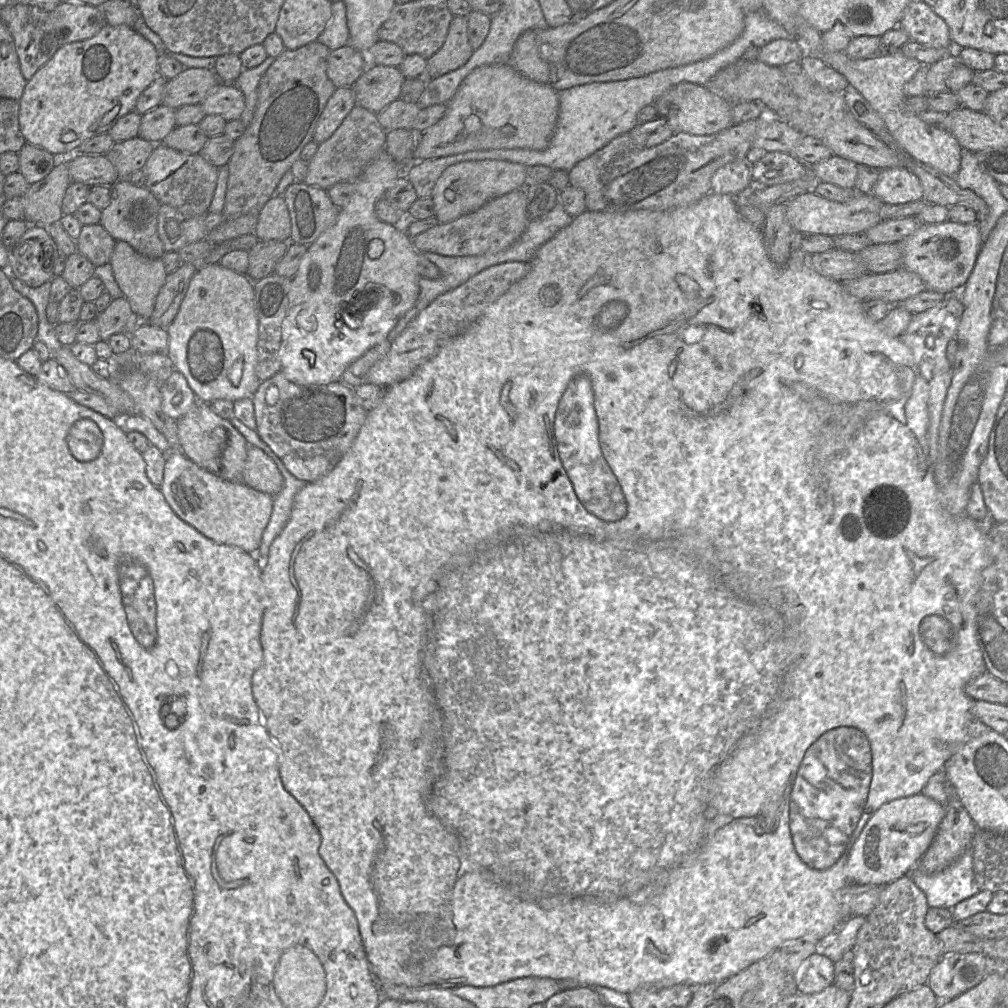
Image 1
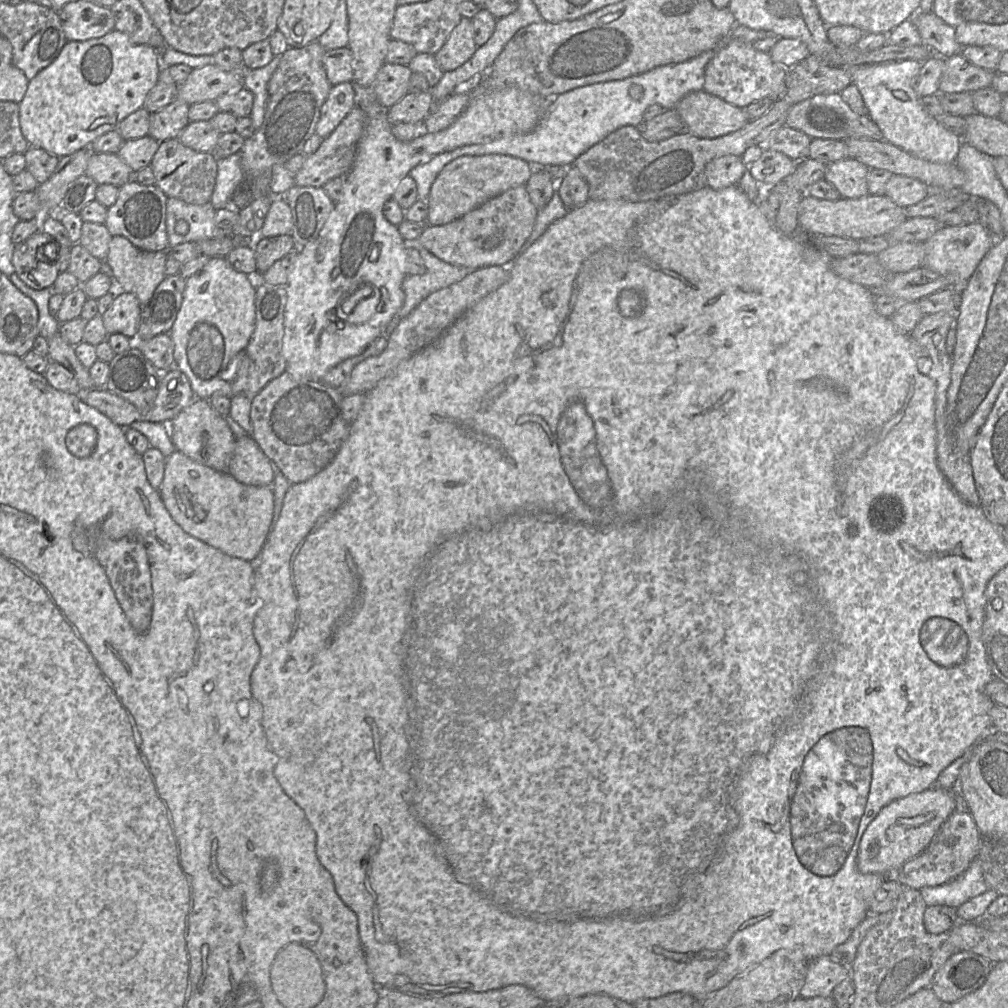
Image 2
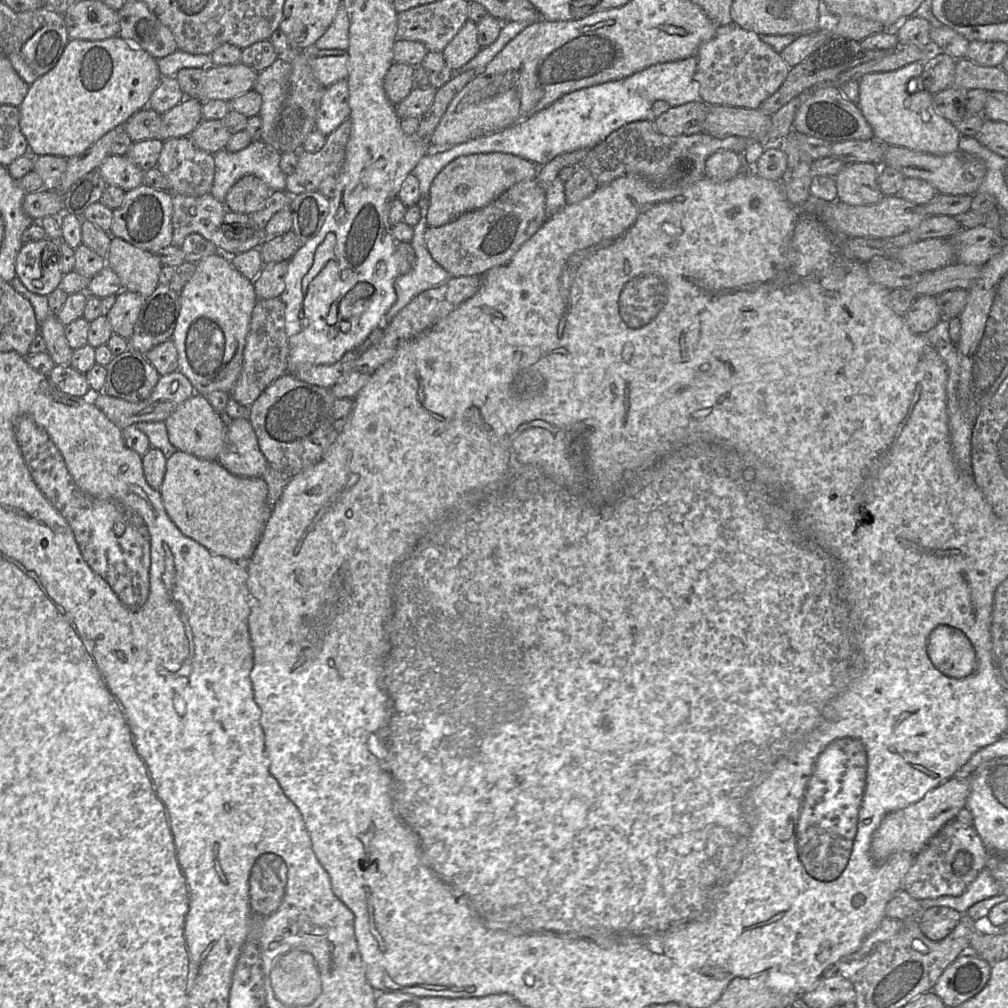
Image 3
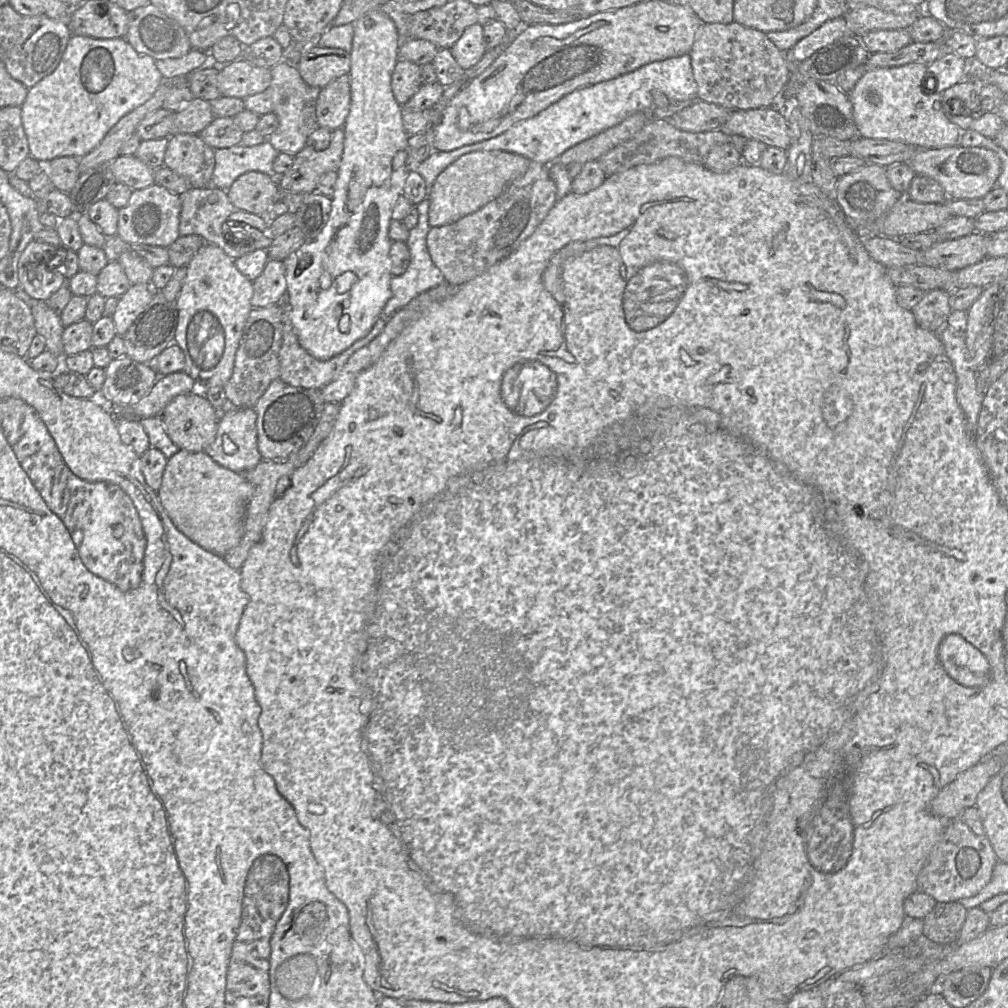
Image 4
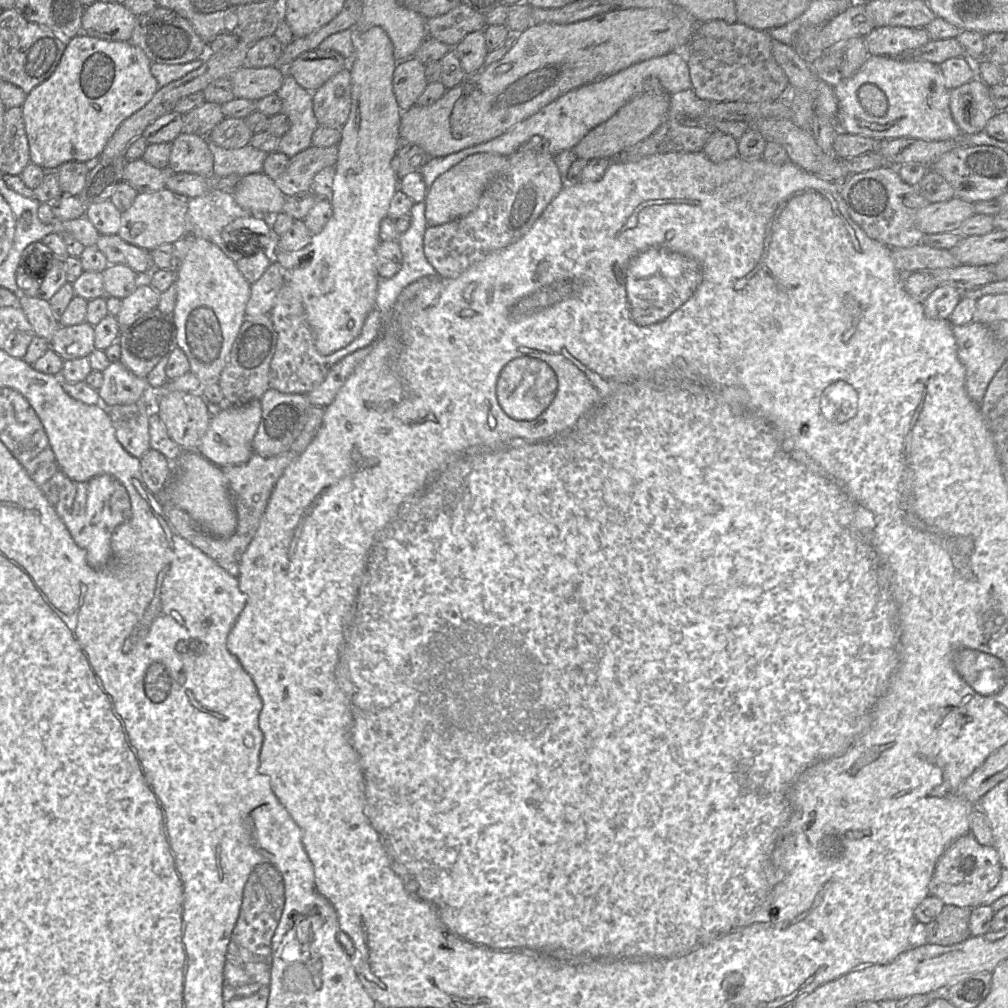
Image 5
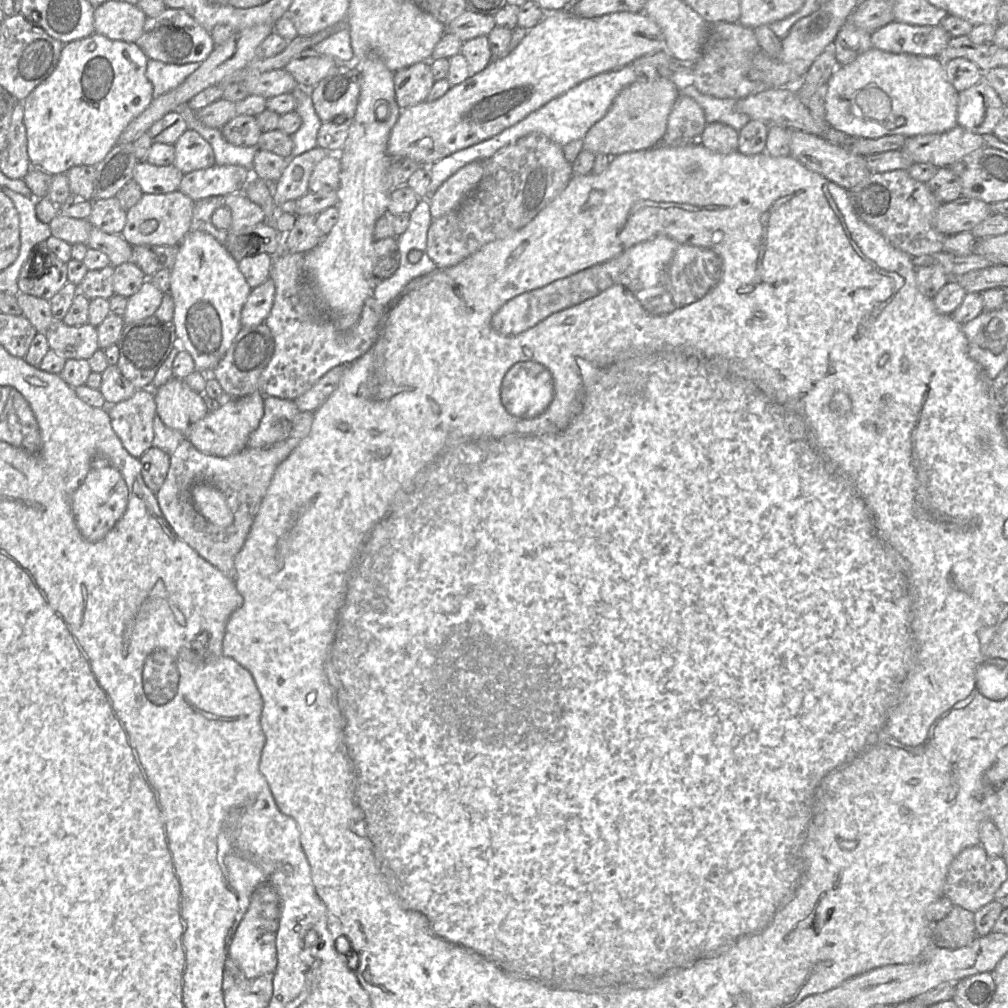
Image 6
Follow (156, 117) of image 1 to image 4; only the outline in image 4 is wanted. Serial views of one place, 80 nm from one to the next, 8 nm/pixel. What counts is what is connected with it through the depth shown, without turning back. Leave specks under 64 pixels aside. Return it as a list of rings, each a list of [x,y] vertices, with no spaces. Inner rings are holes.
[[[194,98],[176,112],[171,136],[177,134],[199,135],[214,119],[210,102]]]

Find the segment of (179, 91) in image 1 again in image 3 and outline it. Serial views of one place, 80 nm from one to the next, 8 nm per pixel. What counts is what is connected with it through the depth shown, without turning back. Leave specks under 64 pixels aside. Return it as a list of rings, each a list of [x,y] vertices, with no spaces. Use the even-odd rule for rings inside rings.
[[[242,62],[224,66],[211,65],[204,69],[206,69],[206,81],[201,90],[201,96],[195,98],[199,99],[201,102],[209,100],[231,101],[235,97],[253,90],[259,73]]]

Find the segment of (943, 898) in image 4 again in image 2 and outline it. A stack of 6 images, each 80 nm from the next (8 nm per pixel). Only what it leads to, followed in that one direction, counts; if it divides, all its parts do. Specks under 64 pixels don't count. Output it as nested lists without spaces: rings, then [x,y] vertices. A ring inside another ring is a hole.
[[[954,811],[941,825],[927,848],[908,860],[894,873],[894,877],[903,886],[918,891],[924,887],[935,887],[950,882],[964,873],[977,857],[981,842],[982,836],[972,815]]]

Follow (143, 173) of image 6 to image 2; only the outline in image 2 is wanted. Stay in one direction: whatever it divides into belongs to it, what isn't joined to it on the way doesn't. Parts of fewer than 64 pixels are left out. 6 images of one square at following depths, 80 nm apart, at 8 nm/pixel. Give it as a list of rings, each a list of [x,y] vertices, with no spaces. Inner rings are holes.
[[[93,153],[85,171],[85,175],[99,185],[110,184],[117,187],[132,180],[135,173],[117,154],[111,153]]]

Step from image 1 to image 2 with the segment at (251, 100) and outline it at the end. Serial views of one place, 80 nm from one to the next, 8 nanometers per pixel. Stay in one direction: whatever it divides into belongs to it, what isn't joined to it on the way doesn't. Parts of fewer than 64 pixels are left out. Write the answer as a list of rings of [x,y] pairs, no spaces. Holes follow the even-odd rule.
[[[274,57],[273,60],[264,67],[245,71],[243,86],[251,91],[254,96],[250,118],[253,121],[255,130],[263,123],[268,98],[268,82],[278,67],[279,62],[280,57]]]

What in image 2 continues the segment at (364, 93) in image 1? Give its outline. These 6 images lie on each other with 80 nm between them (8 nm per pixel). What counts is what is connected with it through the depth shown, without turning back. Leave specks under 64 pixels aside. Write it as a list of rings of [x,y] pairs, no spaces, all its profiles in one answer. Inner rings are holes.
[[[383,64],[372,84],[376,100],[385,108],[399,102],[408,93],[411,75],[408,65]]]

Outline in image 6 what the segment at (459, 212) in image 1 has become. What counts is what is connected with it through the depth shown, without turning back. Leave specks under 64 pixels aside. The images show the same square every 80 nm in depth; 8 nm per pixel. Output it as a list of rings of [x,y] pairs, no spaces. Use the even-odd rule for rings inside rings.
[[[475,160],[457,170],[428,197],[433,219],[457,208],[476,188],[484,173],[484,164]]]

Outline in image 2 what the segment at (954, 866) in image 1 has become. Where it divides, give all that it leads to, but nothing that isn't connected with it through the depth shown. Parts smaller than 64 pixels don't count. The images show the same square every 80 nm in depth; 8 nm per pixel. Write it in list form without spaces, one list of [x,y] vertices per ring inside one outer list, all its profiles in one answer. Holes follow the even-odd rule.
[[[976,858],[964,873],[945,884],[919,890],[927,907],[942,905],[957,909],[968,900],[988,891],[982,867]]]

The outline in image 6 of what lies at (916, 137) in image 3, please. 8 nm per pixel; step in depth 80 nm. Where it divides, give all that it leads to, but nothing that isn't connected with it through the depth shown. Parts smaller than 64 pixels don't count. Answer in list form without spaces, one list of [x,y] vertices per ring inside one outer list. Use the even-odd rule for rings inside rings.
[[[871,47],[853,62],[838,66],[830,77],[825,94],[826,121],[844,135],[877,139],[883,136],[912,137],[937,134],[956,127],[958,92],[948,81],[945,63],[936,57],[893,54]]]

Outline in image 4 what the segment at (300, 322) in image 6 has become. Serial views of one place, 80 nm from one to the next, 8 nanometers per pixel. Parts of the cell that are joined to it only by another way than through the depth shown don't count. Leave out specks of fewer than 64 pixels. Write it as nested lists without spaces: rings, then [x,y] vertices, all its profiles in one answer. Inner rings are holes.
[[[286,303],[286,311],[283,314],[283,332],[282,332],[282,346],[279,352],[280,361],[280,374],[279,378],[294,387],[300,387],[305,389],[322,389],[325,385],[331,382],[337,374],[341,371],[342,367],[348,361],[348,359],[358,350],[368,345],[374,340],[384,329],[387,319],[380,317],[374,323],[370,332],[362,339],[354,342],[349,348],[341,352],[340,354],[332,357],[329,360],[321,361],[310,355],[299,343],[298,336],[291,323],[288,315],[288,307]]]

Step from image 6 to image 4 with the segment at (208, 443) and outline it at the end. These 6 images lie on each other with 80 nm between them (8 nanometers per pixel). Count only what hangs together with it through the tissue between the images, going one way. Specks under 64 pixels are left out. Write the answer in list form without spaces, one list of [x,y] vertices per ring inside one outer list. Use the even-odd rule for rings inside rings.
[[[253,407],[226,412],[218,421],[214,441],[205,452],[219,465],[246,473],[262,460],[257,442],[257,415]]]

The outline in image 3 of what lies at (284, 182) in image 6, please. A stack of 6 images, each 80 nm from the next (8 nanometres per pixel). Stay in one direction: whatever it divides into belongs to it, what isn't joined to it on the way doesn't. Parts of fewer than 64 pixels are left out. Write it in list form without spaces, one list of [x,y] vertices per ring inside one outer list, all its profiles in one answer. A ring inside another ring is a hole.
[[[347,118],[326,137],[323,148],[317,153],[301,149],[295,171],[286,177],[286,191],[293,195],[318,191],[323,180],[338,177],[344,161],[346,146],[351,133],[351,120]]]

